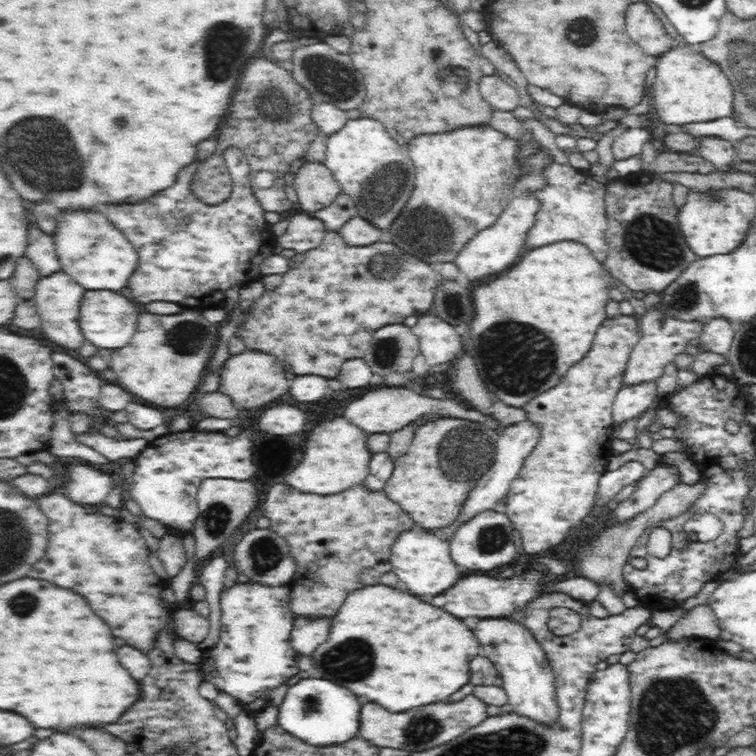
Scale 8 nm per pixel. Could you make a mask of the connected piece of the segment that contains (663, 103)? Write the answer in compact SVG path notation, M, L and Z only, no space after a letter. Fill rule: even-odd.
M688 44L674 46L665 53L656 59L656 76L649 88L650 100L664 124L710 122L724 116L733 117L733 86L717 64L702 54L695 54Z

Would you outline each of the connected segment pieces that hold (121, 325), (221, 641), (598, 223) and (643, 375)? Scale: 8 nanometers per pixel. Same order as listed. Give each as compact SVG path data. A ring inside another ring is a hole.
M85 291L80 305L80 328L85 338L98 349L118 349L128 346L138 324L138 308L122 294L105 291Z
M235 582L231 587L224 588L220 601L220 638L215 643L205 646L204 658L200 662L204 681L210 682L219 692L226 692L236 698L243 710L251 715L257 714L269 702L272 690L280 688L291 676L298 674L298 656L290 647L290 630L293 622L292 611L288 607L290 587L266 586L254 583Z
M552 157L540 168L544 187L534 190L532 195L541 205L534 215L534 224L528 230L524 247L528 250L554 244L563 240L579 242L590 249L599 263L606 260L609 246L606 240L608 217L606 216L606 183L598 182L590 173L574 169L570 164L558 164Z
M648 292L644 297L645 304L650 307L650 310L641 318L641 337L630 353L624 376L622 376L622 388L655 383L664 374L664 369L673 362L676 355L685 352L690 340L698 338L702 332L702 322L684 322L678 319L662 318L658 311L653 310L653 307L658 304L660 296L661 293Z

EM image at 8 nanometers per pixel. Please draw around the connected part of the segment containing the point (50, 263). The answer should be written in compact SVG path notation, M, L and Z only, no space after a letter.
M31 223L26 250L27 257L34 263L40 276L50 276L52 273L62 271L54 239L33 223Z

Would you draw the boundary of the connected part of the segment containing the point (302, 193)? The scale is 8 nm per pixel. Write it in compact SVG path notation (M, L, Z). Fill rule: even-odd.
M307 161L295 173L297 207L307 214L326 208L342 194L340 183L325 163Z

